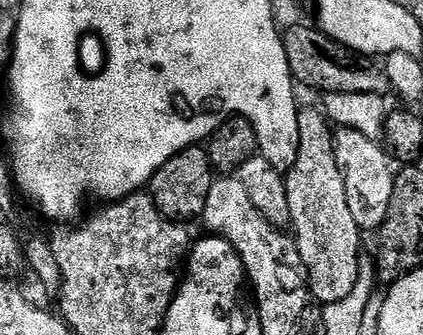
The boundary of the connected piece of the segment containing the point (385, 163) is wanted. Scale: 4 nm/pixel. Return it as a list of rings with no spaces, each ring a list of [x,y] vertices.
[[[337,128],[332,142],[336,162],[346,183],[346,203],[350,203],[350,215],[354,215],[354,223],[358,223],[361,231],[379,230],[390,211],[390,195],[394,195],[396,173],[393,162],[379,140],[353,129]]]

